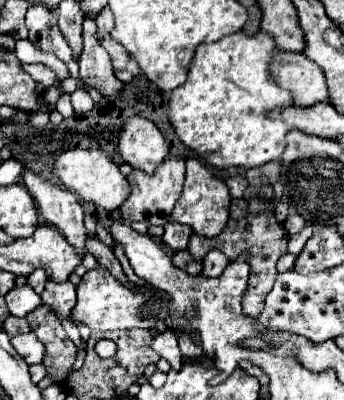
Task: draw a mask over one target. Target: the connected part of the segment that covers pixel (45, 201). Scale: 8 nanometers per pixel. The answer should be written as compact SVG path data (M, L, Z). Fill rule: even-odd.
M25 171L23 181L33 195L33 199L39 205L41 215L45 217L47 223L53 223L67 243L79 253L85 255L85 241L87 241L87 229L83 225L83 209L73 193L67 193L45 179L39 179L37 175Z

